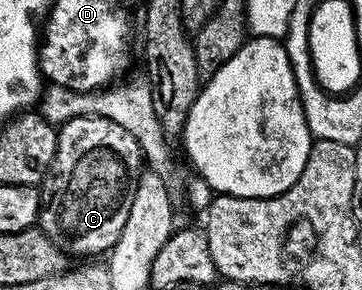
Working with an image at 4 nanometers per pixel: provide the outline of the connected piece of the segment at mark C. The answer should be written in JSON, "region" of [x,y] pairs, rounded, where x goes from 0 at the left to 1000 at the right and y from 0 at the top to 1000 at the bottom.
{"region":[[[213,407],[182,421],[160,448],[160,521],[122,631],[122,707],[102,776],[188,883],[290,879],[312,862],[331,800],[343,800],[343,759],[354,759],[354,717],[365,717],[365,676],[395,597],[398,548],[387,497],[362,462],[343,455],[331,428],[309,428],[309,414],[285,407]]]}

